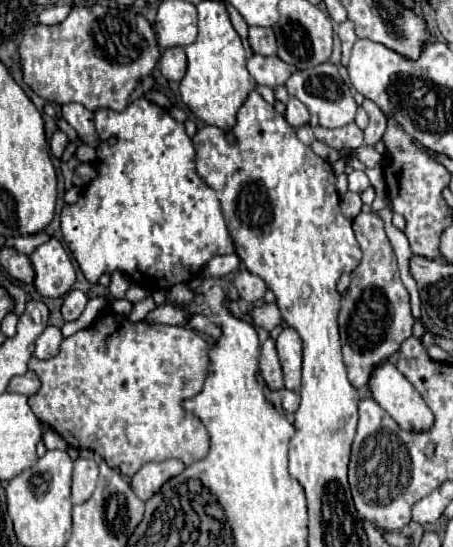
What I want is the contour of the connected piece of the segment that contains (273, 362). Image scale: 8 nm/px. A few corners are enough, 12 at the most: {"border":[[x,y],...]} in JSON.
{"border":[[275,340],[261,346],[259,370],[271,390],[283,388]]}

